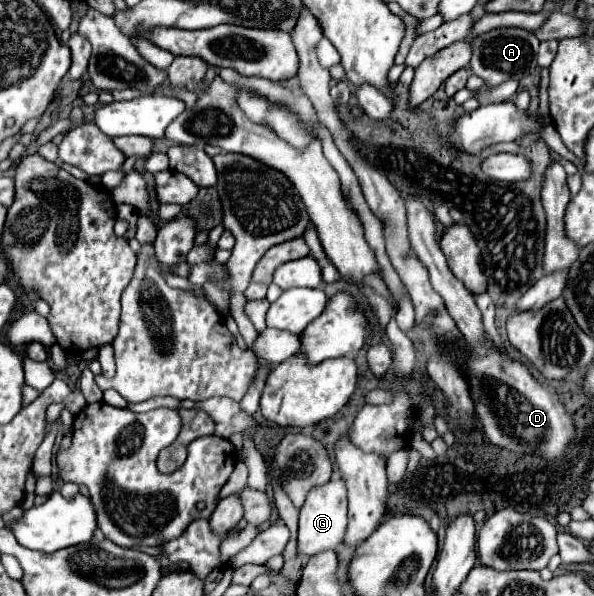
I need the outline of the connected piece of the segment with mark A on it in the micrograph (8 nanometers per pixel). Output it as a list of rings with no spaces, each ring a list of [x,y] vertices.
[[[493,29],[473,41],[471,71],[485,81],[487,87],[497,87],[507,79],[523,79],[537,67],[539,39],[525,29]]]

